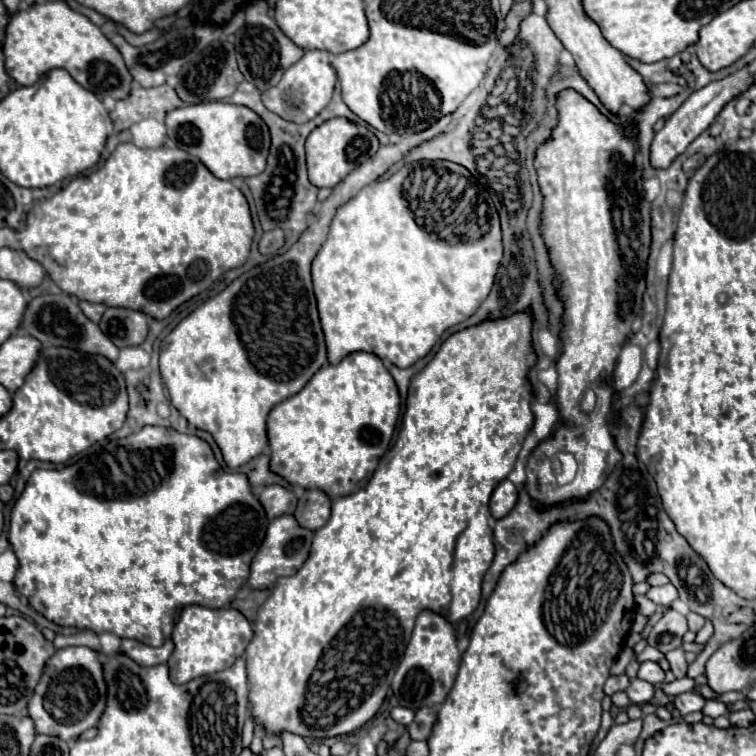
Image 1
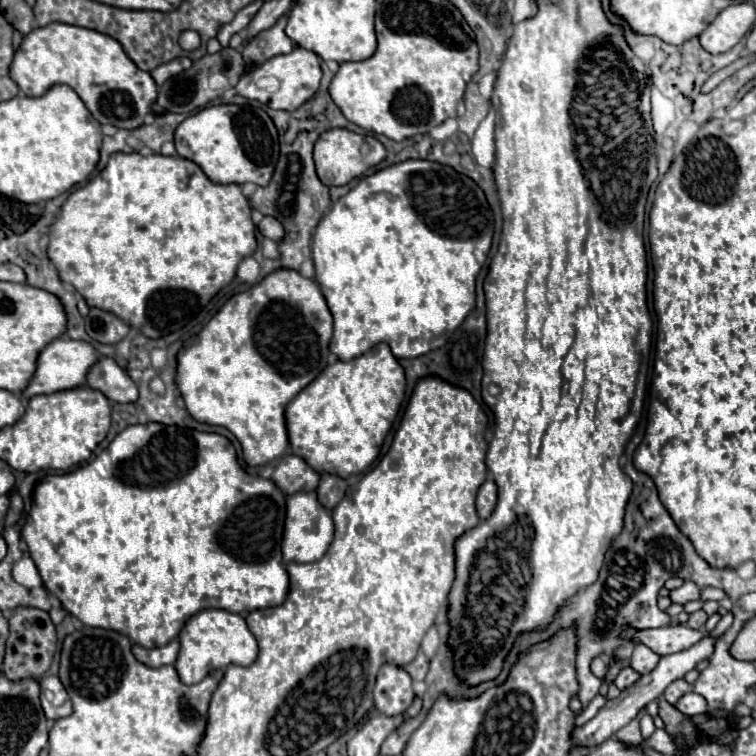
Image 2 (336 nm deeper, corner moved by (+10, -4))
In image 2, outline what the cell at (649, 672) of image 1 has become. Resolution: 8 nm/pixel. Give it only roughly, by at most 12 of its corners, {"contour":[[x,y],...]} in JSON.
{"contour":[[642,644],[634,646],[630,666],[638,674],[656,668],[660,656]]}

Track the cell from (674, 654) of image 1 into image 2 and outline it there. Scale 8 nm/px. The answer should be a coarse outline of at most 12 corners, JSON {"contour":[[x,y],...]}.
{"contour":[[674,680],[664,690],[664,700],[674,704],[692,686],[686,680]]}

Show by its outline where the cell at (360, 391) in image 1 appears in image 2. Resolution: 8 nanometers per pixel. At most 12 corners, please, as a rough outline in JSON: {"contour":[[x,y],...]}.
{"contour":[[388,344],[326,366],[286,406],[290,452],[364,472],[404,400]]}

